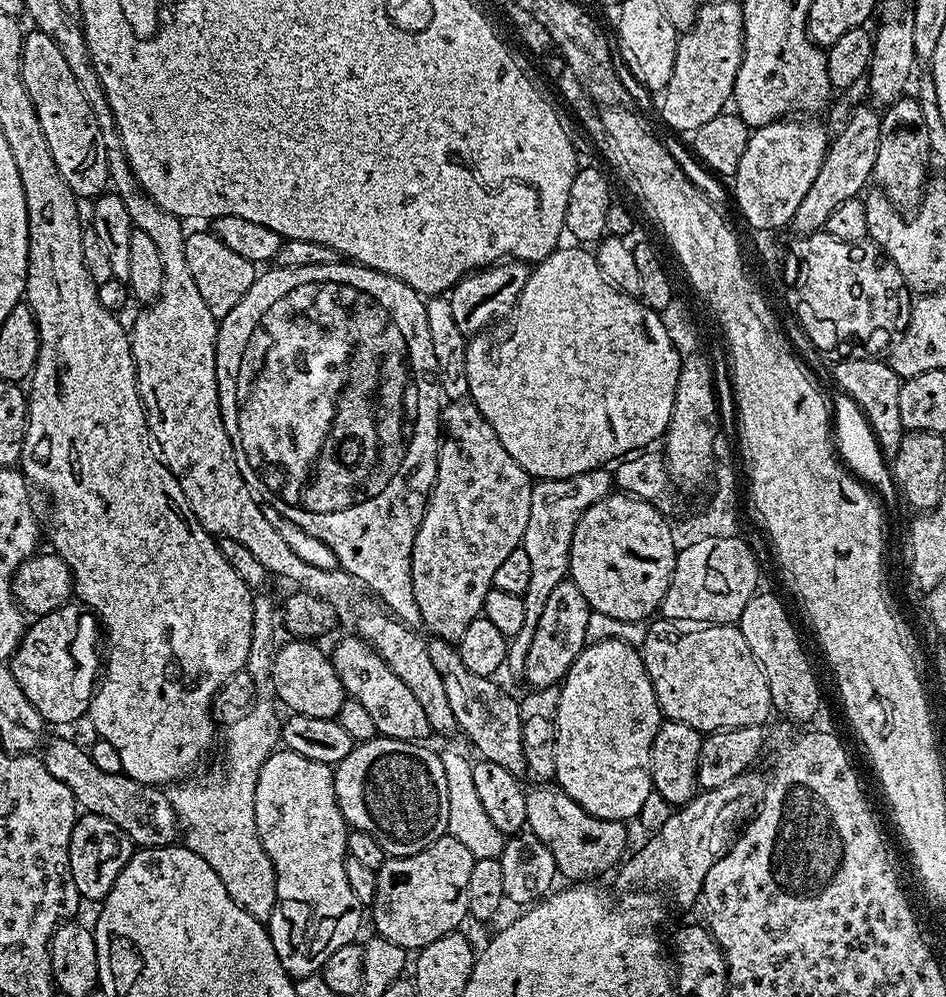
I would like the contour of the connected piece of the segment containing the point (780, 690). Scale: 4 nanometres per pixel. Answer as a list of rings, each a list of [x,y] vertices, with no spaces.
[[[764,590],[757,591],[750,602],[746,602],[738,627],[742,638],[746,638],[746,646],[750,646],[754,658],[766,674],[773,709],[792,720],[810,719],[820,708],[820,684],[812,673],[812,664],[800,645],[800,636],[783,602]]]

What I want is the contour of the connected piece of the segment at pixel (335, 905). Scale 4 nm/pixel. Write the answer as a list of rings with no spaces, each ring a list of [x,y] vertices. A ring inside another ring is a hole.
[[[277,750],[266,758],[254,790],[258,838],[276,871],[276,905],[266,922],[282,966],[293,978],[317,975],[334,950],[353,943],[366,912],[350,890],[344,861],[349,826],[334,794],[331,764]]]

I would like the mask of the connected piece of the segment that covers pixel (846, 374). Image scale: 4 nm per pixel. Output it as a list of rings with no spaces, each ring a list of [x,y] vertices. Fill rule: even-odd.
[[[840,358],[836,363],[836,384],[841,393],[853,399],[861,408],[862,414],[868,419],[880,449],[885,457],[891,458],[898,454],[898,442],[902,442],[905,430],[902,417],[898,410],[898,394],[900,393],[901,378],[880,358]]]

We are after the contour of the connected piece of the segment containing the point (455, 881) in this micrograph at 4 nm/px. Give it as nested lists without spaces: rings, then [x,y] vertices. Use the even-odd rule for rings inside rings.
[[[447,834],[418,854],[385,859],[384,865],[376,874],[376,893],[370,906],[370,924],[372,920],[376,927],[373,928],[375,935],[394,942],[394,946],[419,950],[430,946],[430,942],[438,942],[438,938],[457,931],[461,927],[460,923],[469,919],[466,885],[470,882],[472,861],[470,850],[466,850],[462,842]]]

